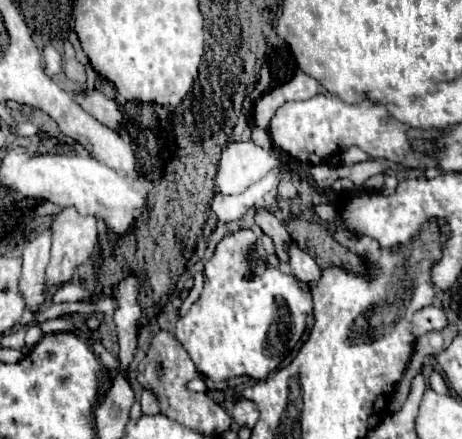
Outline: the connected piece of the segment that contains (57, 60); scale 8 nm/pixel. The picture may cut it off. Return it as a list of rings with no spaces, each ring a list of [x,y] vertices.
[[[52,45],[44,47],[44,65],[46,65],[46,75],[56,75],[62,71],[62,57]]]

